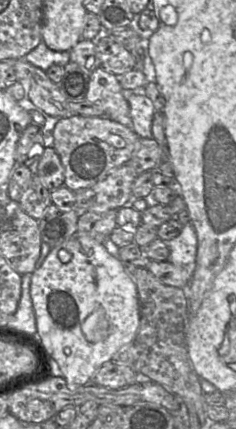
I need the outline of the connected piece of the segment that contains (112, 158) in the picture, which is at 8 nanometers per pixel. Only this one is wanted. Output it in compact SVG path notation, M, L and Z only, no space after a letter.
M105 115L60 118L54 128L53 137L54 149L64 168L64 185L74 192L94 186L113 170L129 162L136 141L141 139L131 126L116 122Z

